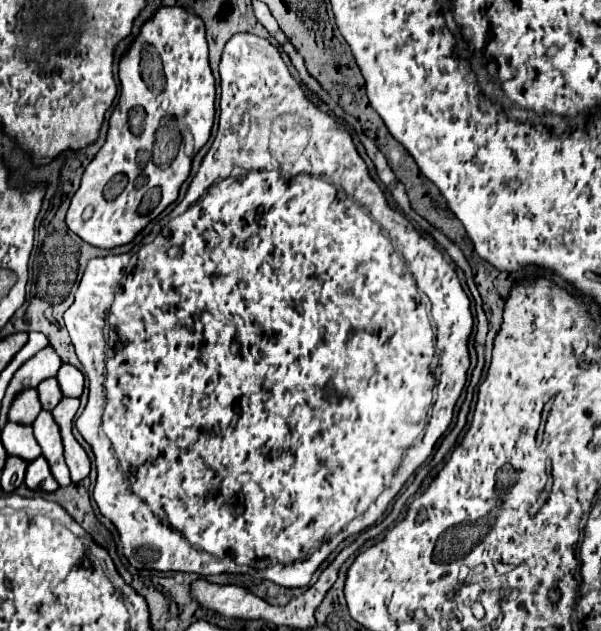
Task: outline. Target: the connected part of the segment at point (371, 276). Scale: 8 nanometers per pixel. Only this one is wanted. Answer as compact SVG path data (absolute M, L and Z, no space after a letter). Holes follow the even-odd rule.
M236 33L224 45L220 79L220 127L190 181L184 199L170 211L166 223L156 223L150 235L152 241L122 255L90 259L74 293L74 303L64 313L64 323L76 347L76 355L90 379L88 403L78 417L76 427L96 455L98 481L94 499L100 513L116 525L122 551L132 567L188 571L202 577L248 573L282 587L306 587L316 569L346 537L372 527L386 513L386 507L410 475L414 475L434 453L438 439L450 427L456 401L466 385L470 367L468 339L472 335L474 317L470 299L460 285L452 261L444 257L443 250L430 235L418 233L400 211L388 207L382 189L370 177L364 159L358 155L347 126L338 123L328 112L320 111L304 97L300 83L290 75L278 49L270 41L252 33ZM238 165L248 165L252 171L244 177L230 177ZM204 191L206 195L202 201L208 201L204 207L208 207L206 215L210 215L206 217L206 225L204 221L194 221L192 225L188 213L184 213L184 209L188 209L186 203L192 207L200 205L196 199L200 199Z

